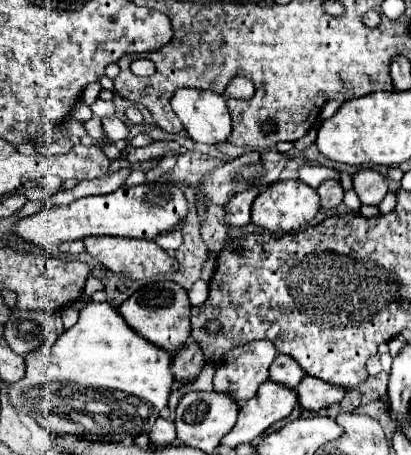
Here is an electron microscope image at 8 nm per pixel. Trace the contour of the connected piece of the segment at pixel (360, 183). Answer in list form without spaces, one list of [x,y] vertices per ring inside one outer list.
[[[370,167],[356,171],[352,175],[352,183],[354,183],[356,195],[366,205],[378,205],[388,191],[386,177],[382,173],[378,173],[376,169],[370,169]]]

